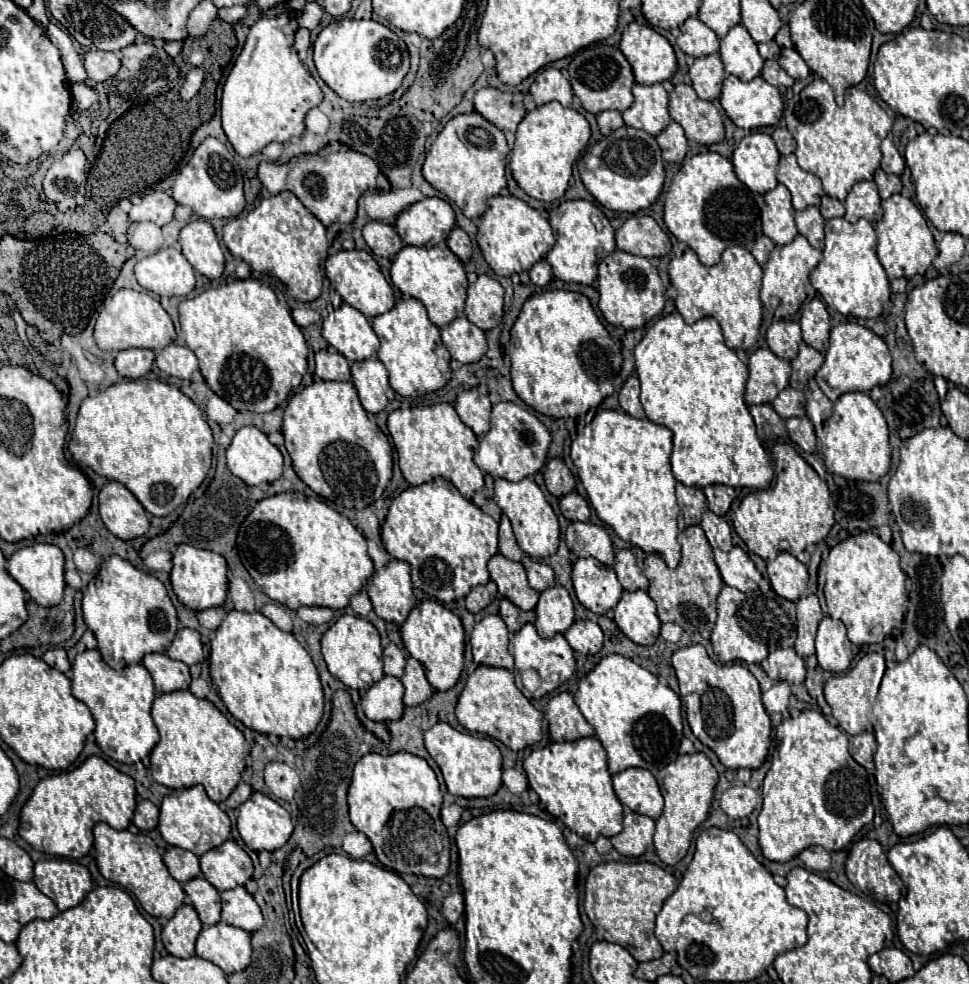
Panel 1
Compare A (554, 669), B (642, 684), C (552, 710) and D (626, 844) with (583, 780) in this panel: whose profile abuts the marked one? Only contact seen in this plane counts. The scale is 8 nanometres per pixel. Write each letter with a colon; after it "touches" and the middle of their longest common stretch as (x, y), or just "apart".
A: apart
B: touches (606, 754)
C: touches (573, 740)
D: touches (621, 824)

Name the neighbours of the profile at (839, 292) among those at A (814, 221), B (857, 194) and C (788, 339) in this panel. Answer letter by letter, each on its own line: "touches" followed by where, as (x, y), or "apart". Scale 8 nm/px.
A: touches (823, 235)
B: touches (858, 220)
C: apart

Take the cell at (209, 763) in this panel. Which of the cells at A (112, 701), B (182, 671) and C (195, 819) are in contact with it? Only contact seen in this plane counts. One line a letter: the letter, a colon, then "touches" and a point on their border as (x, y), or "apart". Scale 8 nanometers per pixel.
A: touches (154, 725)
B: touches (172, 691)
C: touches (204, 789)

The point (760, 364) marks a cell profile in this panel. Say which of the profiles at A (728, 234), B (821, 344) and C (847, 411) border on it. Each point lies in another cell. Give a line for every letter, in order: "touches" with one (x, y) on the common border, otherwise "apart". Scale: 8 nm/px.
A: apart
B: apart
C: apart

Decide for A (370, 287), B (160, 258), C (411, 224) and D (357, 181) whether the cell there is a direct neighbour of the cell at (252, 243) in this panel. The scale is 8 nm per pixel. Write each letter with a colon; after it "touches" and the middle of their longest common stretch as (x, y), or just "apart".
A: touches (322, 266)
B: apart
C: apart
D: touches (302, 204)

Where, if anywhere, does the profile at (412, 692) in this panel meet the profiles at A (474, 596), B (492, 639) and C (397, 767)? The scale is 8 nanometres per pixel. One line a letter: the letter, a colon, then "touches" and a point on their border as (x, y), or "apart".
A: apart
B: apart
C: apart

